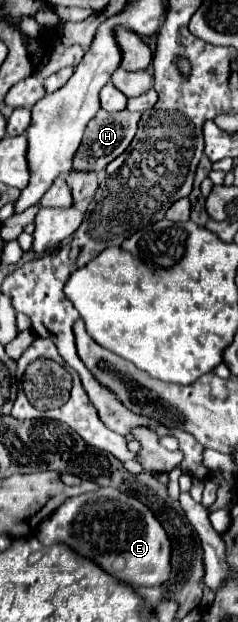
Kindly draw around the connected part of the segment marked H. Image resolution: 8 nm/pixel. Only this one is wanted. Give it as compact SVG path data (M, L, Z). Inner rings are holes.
M100 110L92 118L92 122L88 122L88 126L86 126L84 138L82 138L78 150L72 158L72 170L76 170L76 172L100 172L100 170L104 170L114 158L118 158L128 148L128 144L132 142L134 134L136 134L138 120L140 120L138 112L122 110L122 112L110 114L106 110Z

